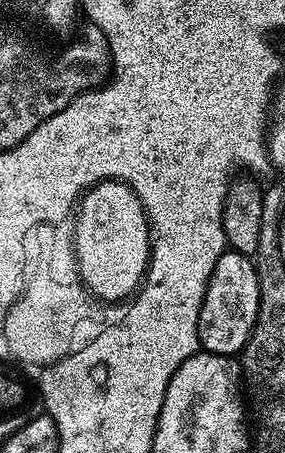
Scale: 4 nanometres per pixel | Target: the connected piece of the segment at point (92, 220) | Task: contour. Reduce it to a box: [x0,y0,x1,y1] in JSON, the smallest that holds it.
[73,185,151,302]

